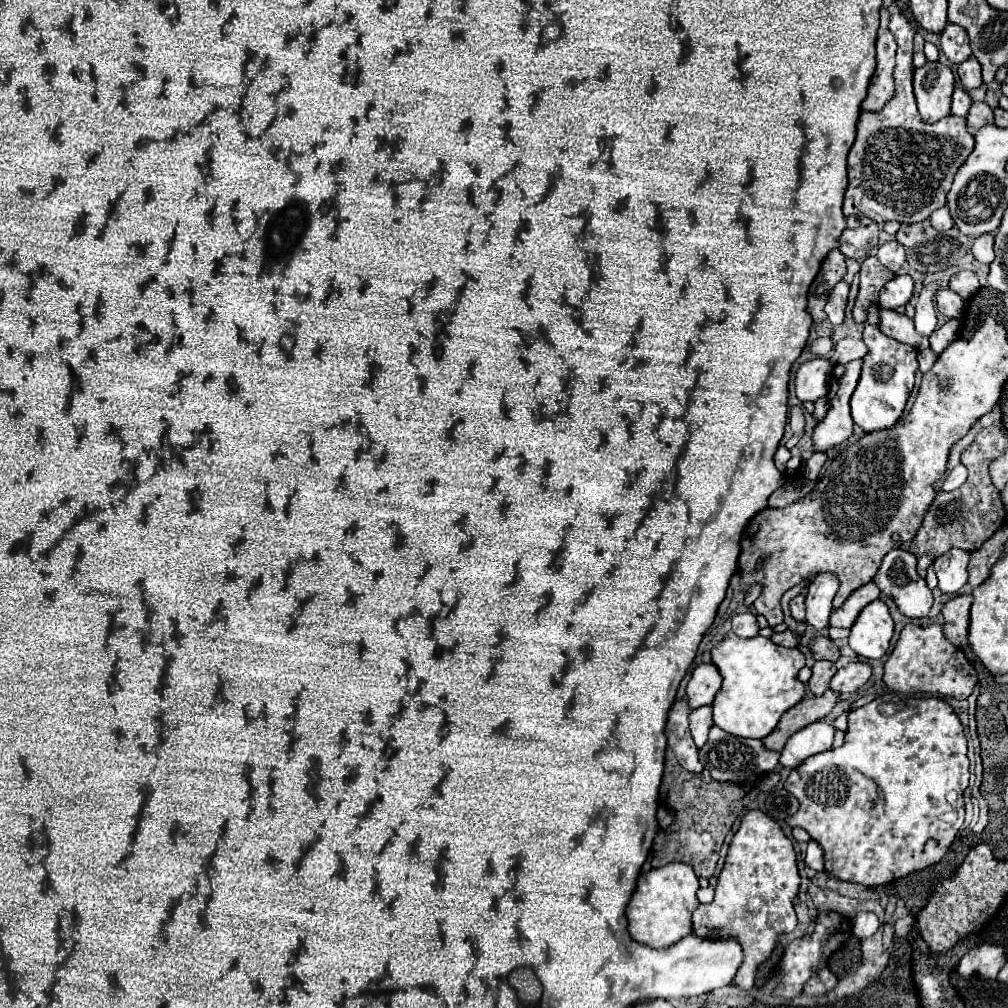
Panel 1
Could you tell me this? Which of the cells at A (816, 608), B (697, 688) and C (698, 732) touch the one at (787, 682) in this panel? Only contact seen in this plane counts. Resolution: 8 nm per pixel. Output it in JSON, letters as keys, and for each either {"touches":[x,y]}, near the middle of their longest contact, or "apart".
{"A":"apart","B":{"touches":[720,681]},"C":{"touches":[712,714]}}

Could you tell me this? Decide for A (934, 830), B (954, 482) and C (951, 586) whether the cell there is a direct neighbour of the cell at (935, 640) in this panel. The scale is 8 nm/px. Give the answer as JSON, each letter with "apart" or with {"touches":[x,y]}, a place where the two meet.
{"A":{"touches":[902,694]},"B":"apart","C":"apart"}

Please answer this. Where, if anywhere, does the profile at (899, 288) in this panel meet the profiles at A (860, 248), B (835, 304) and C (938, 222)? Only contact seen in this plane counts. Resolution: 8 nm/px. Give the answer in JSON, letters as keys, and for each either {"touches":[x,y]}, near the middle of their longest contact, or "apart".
{"A":"apart","B":"apart","C":"apart"}

